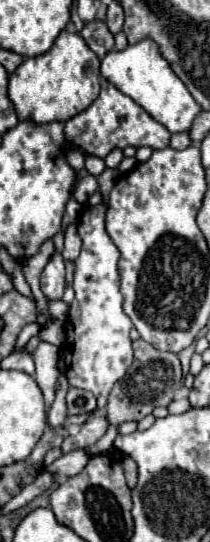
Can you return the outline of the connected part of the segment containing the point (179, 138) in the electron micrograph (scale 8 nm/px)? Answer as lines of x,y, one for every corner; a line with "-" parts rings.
186,131
186,133
174,133
174,135
172,135
172,141
170,141
170,147
172,147
172,149
184,149
184,147
188,147
188,145
192,145
190,131

